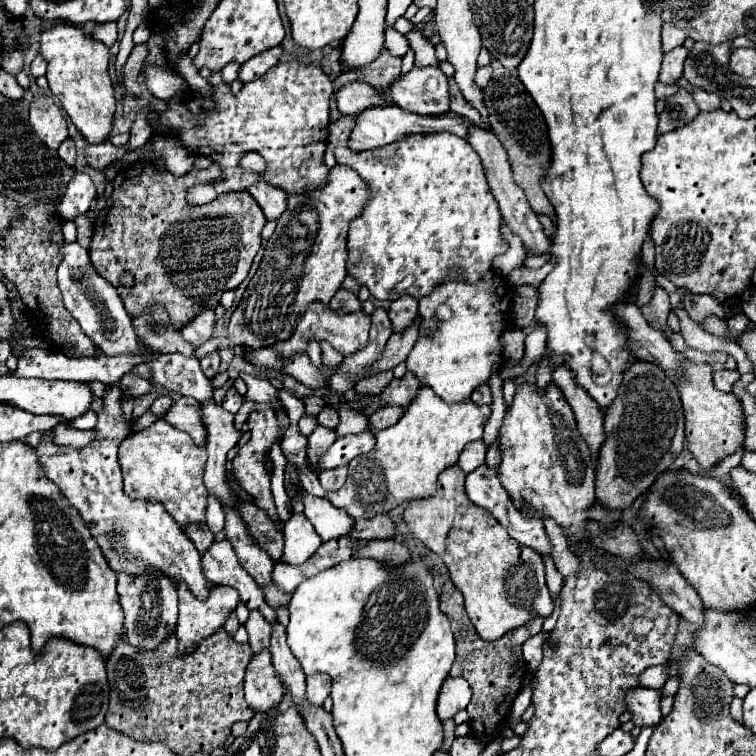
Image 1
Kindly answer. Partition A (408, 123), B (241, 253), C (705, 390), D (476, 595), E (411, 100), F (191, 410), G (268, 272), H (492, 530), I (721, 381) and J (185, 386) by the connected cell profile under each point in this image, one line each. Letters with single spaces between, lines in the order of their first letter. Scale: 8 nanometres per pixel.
A
B
C
D H
E
F
G
I
J

